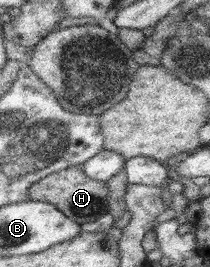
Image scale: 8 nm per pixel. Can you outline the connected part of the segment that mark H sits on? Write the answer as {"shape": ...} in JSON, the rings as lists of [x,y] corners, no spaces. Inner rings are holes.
{"shape":[[[82,165],[69,167],[57,174],[46,176],[43,180],[31,185],[30,199],[49,202],[60,208],[66,217],[79,221],[94,221],[102,214],[109,212],[107,184],[86,176]]]}

